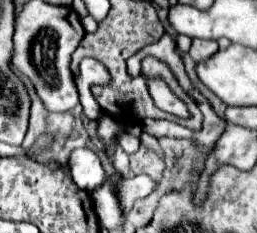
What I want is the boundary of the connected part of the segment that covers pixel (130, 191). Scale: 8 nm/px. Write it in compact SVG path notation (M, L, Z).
M121 176L121 206L125 206L125 214L129 214L135 200L145 198L153 190L153 186L155 184L147 176L135 176L135 178Z

